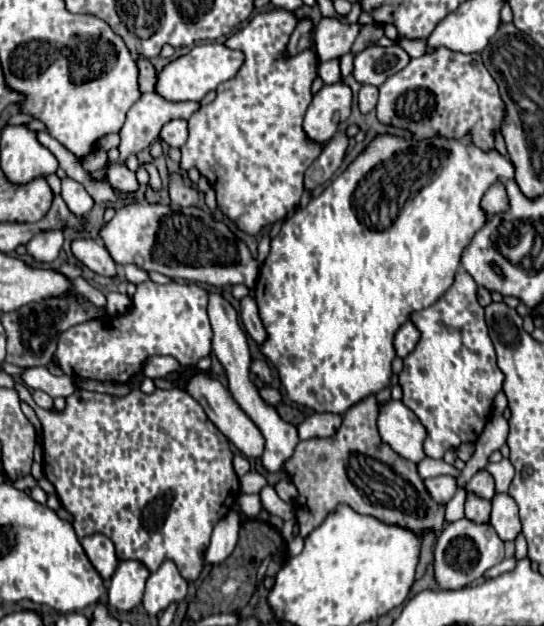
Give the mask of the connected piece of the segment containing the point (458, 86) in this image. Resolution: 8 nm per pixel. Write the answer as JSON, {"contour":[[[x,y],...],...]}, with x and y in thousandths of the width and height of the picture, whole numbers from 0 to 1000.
{"contour":[[[807,77],[796,86],[778,86],[774,93],[756,93],[756,99],[730,115],[726,121],[711,125],[708,134],[697,137],[697,163],[693,163],[693,192],[711,201],[726,201],[737,208],[756,211],[756,224],[785,224],[800,217],[814,217],[822,224],[851,220],[855,214],[866,217],[866,227],[888,243],[903,243],[910,236],[910,214],[921,211],[925,198],[925,157],[917,153],[917,141],[906,121],[888,105],[881,86],[847,86],[822,77]]]}

